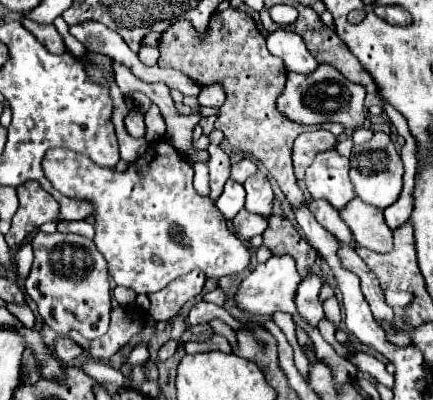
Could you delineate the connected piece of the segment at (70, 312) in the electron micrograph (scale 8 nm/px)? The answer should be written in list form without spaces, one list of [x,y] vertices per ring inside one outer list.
[[[44,234],[32,238],[34,264],[26,280],[26,294],[36,302],[38,314],[60,336],[70,330],[80,332],[84,338],[94,340],[106,334],[110,322],[110,280],[108,264],[100,256],[96,244],[76,234]]]

